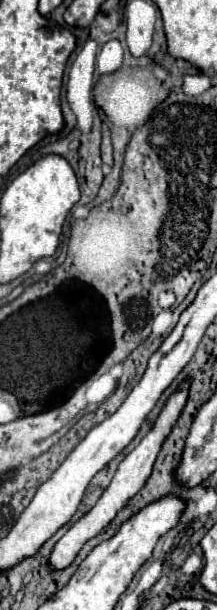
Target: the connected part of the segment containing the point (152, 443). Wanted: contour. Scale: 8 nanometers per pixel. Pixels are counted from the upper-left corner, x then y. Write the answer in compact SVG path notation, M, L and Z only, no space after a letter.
M184 379L184 381L180 383L180 387L178 387L178 389L170 395L170 399L166 401L166 405L164 405L164 409L160 411L160 415L158 415L154 427L152 427L152 429L146 433L146 437L136 445L136 449L130 451L130 453L124 457L124 461L118 465L118 469L116 469L116 473L114 473L110 485L106 487L106 491L102 493L102 497L96 501L96 505L94 505L82 519L78 519L78 521L60 537L60 541L54 545L54 549L52 549L52 553L50 553L50 559L48 559L48 567L52 567L52 571L62 571L62 569L66 569L66 567L76 559L76 555L78 555L78 551L82 549L82 545L84 545L88 539L92 539L92 537L96 537L98 533L102 533L104 527L116 517L116 513L146 485L146 481L148 481L148 477L150 477L150 473L152 473L154 461L156 461L156 457L158 457L158 453L160 453L160 449L162 449L162 443L164 443L166 437L170 435L172 427L176 425L176 421L178 421L178 417L180 417L180 413L182 413L182 409L184 409L184 403L188 401L188 391L190 391L190 383L188 383L188 379Z

